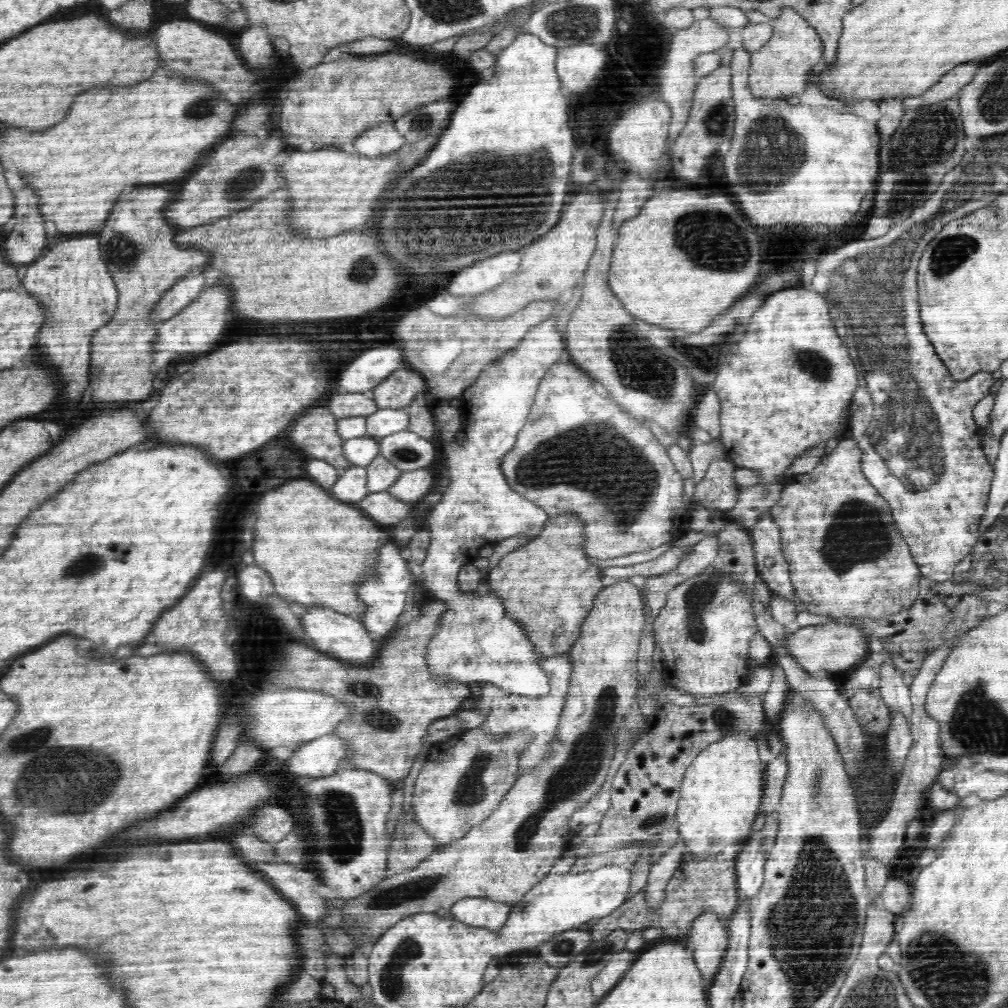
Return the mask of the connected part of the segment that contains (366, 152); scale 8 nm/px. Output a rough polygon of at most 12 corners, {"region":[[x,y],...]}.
{"region":[[393,123],[366,129],[353,142],[362,156],[379,157],[403,148]]}

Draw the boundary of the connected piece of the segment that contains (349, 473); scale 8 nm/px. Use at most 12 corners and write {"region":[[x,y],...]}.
{"region":[[352,465],[329,492],[356,503],[371,493],[366,467]]}

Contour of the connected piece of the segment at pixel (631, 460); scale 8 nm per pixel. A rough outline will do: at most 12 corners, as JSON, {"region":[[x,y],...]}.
{"region":[[577,365],[550,367],[500,468],[592,556],[672,541],[683,478]]}

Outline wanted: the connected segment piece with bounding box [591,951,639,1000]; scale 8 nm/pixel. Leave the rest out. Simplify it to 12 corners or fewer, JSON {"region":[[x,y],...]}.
{"region":[[622,951],[591,982],[597,1000],[614,988],[637,952]]}

